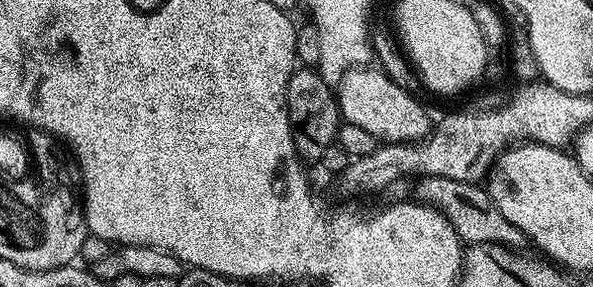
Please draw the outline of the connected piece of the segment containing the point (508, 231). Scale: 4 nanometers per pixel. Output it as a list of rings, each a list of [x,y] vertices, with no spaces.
[[[443,176],[422,177],[416,183],[416,197],[420,201],[440,210],[441,215],[449,221],[451,228],[461,238],[462,243],[469,246],[503,246],[506,248],[521,248],[526,245],[527,239],[499,208],[489,199],[488,189],[482,188],[476,182],[464,182],[463,180],[451,180]]]

